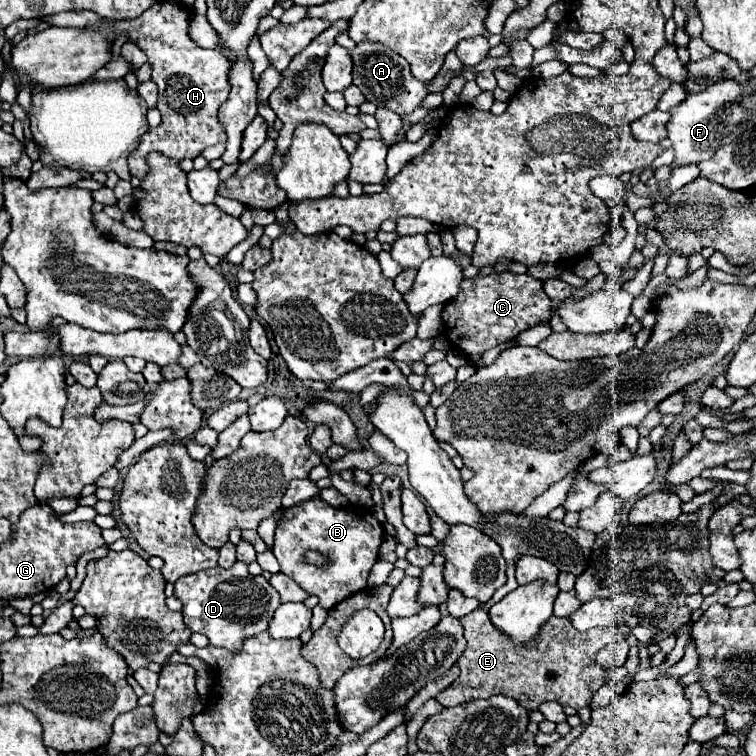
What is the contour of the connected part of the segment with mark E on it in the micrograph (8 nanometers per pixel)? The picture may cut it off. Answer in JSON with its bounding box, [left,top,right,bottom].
[436,609,624,711]

